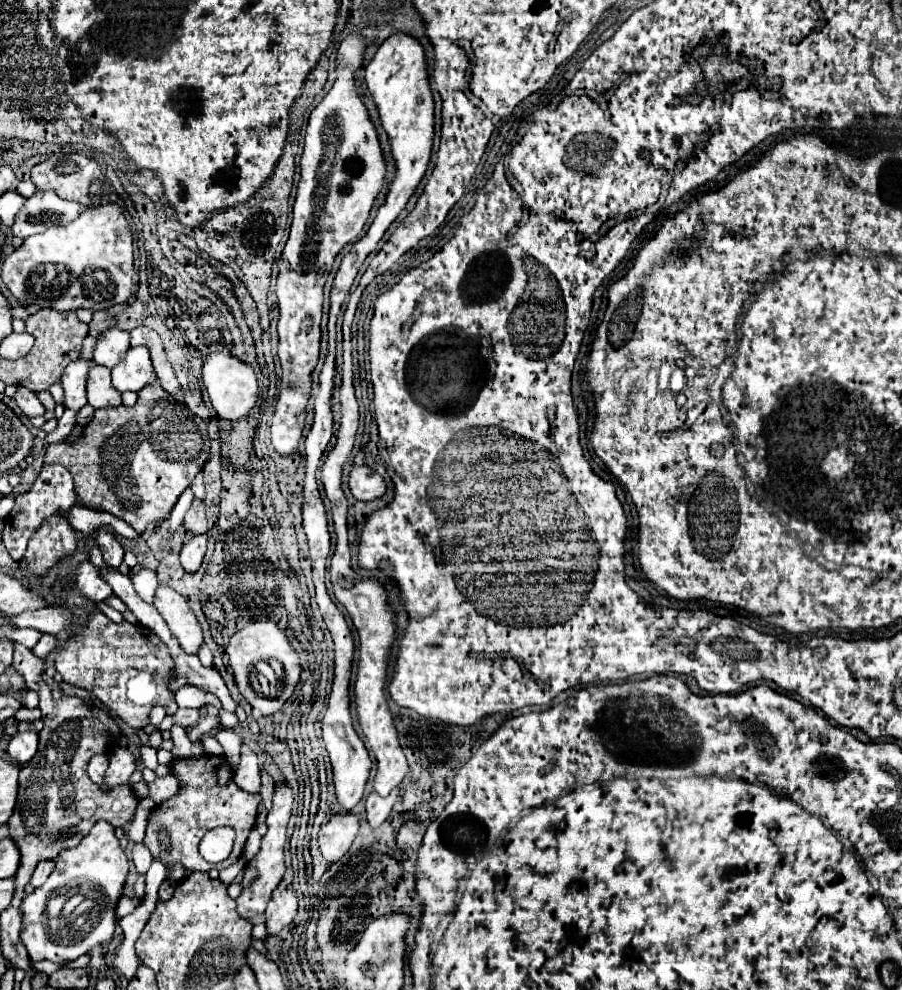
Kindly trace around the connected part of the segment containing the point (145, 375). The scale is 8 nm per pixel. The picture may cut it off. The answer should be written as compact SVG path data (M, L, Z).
M131 347L125 359L113 367L113 385L117 391L139 391L149 383L155 383L157 375L151 363L147 347Z

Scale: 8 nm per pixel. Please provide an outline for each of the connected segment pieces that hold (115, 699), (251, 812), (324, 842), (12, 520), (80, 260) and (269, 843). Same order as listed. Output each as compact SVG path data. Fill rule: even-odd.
M101 611L89 615L87 629L79 637L57 649L55 669L65 683L93 691L105 707L113 709L133 729L143 729L147 725L147 703L149 707L165 707L169 715L177 711L175 693L169 689L175 661L167 645L145 627L127 621L113 623Z
M203 755L197 759L177 759L171 767L171 773L179 779L179 791L159 803L153 813L149 815L149 825L147 825L147 835L145 835L145 845L149 847L149 851L153 853L153 857L161 857L163 863L167 865L167 871L175 865L175 863L183 863L185 867L189 867L191 871L207 871L203 867L203 859L199 855L199 841L201 837L215 827L221 825L229 825L235 829L237 837L235 837L235 845L231 855L219 865L219 867L229 867L235 859L241 857L243 845L247 841L249 831L253 829L255 821L257 821L257 805L259 805L259 795L251 795L241 791L235 783L233 783L233 773L227 765L225 759L219 757L211 757L211 755ZM163 831L171 841L171 849L163 849L161 845L161 837Z
M335 813L319 829L319 849L329 863L339 861L351 847L359 831L359 817L353 813Z
M43 465L39 477L35 479L31 489L19 491L15 497L15 507L9 513L9 517L5 519L5 533L3 533L3 543L9 551L9 555L20 561L25 554L27 544L31 535L38 530L44 520L56 514L59 511L67 511L75 505L77 495L75 495L75 485L73 485L73 477L71 473L61 467L61 465Z
M117 203L87 209L71 225L31 235L3 263L1 277L23 305L73 311L79 307L103 311L125 303L133 287L133 233Z
M281 783L275 787L273 793L273 807L267 813L267 833L261 839L261 849L259 853L247 863L245 871L243 871L243 893L237 897L237 911L241 917L245 919L259 919L265 913L267 901L271 899L273 889L279 885L279 881L283 879L285 873L285 859L283 859L283 849L285 849L285 831L287 831L287 823L291 817L291 805L293 805L293 791L287 783Z

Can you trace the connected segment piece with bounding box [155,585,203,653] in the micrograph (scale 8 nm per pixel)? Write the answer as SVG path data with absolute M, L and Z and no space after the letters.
M161 585L155 593L155 607L169 625L171 633L179 639L181 647L187 653L197 653L203 645L203 629L185 597L181 597L171 587Z

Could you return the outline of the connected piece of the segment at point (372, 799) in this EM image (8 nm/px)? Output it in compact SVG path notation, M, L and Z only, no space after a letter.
M393 789L387 797L381 797L375 791L367 797L367 819L369 819L371 827L379 827L389 817L391 807L397 801L397 797L399 797L397 789Z

